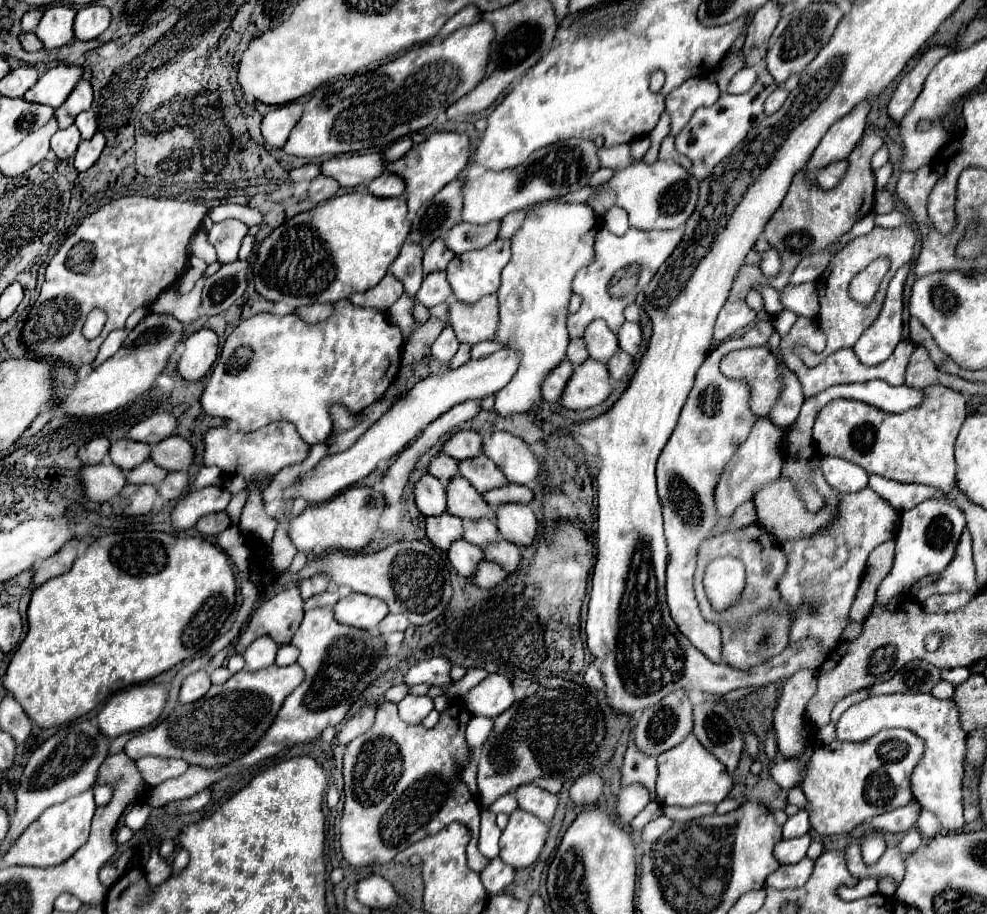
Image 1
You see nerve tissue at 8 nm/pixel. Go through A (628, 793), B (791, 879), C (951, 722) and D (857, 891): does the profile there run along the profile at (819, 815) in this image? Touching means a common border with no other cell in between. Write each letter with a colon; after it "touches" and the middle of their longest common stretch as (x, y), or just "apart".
A: apart
B: apart
C: touches (888, 728)
D: apart

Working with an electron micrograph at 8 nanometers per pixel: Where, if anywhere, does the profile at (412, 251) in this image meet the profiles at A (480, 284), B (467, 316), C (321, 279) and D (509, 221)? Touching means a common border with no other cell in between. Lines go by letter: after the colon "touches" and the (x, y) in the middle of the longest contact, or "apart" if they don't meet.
A: apart
B: apart
C: touches (397, 255)
D: apart

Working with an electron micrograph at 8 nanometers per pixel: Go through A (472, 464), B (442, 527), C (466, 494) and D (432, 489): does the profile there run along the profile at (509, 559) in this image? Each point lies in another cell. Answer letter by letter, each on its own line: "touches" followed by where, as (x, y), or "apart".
A: apart
B: apart
C: apart
D: apart

